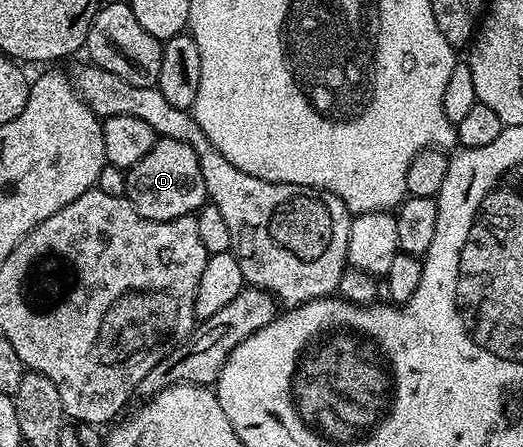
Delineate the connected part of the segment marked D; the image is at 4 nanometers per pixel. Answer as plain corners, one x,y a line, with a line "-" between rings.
159,138
137,160
137,164
126,171
126,197
149,220
173,220
186,214
195,214
199,207
208,201
205,180
201,176
201,164
197,160
197,152
189,148
181,140

